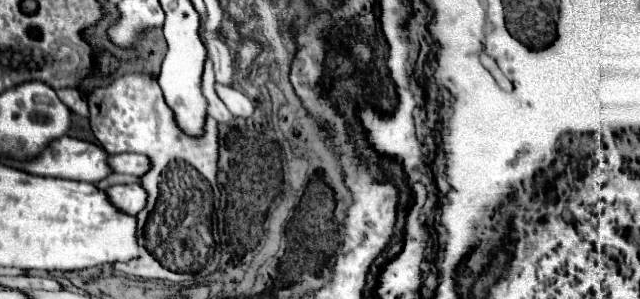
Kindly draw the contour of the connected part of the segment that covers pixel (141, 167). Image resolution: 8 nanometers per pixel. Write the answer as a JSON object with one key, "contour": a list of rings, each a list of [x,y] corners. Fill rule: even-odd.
{"contour":[[[108,155],[108,165],[114,173],[144,175],[148,171],[148,157],[144,155]]]}

